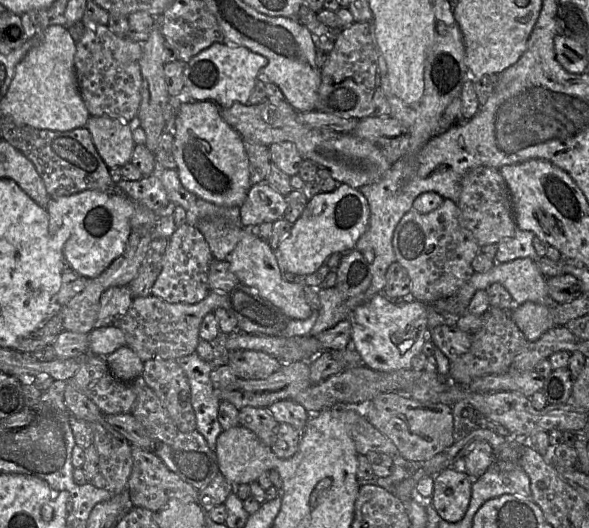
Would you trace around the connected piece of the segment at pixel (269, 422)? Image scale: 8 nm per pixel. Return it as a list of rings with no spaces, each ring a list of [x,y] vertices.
[[[246,406],[239,410],[239,423],[251,430],[267,446],[274,441],[279,424],[267,408]]]

